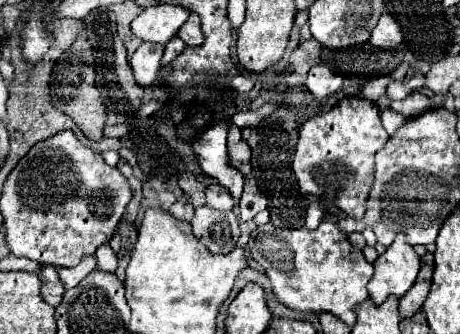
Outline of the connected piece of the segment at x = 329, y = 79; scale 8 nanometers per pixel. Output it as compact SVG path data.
M313 65L307 77L307 89L317 97L317 99L325 99L331 93L337 93L343 89L345 77L329 71L325 65Z

